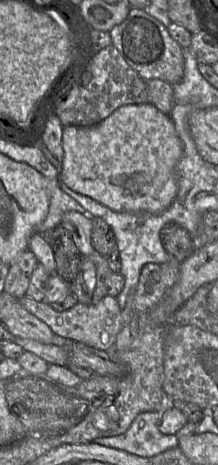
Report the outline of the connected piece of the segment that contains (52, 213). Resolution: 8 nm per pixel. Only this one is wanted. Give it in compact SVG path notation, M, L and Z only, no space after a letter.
M48 162L45 169L33 167L48 179L49 209L46 218L34 233L44 233L59 226L64 213L76 211L91 219L91 213L60 188L60 180L55 167Z

